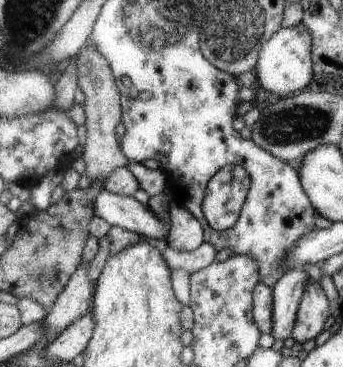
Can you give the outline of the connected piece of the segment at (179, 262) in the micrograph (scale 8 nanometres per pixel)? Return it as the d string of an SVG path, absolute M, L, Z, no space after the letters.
M203 242L192 251L187 252L167 246L164 250L161 250L161 254L171 270L180 268L190 275L211 263L215 250L209 243Z

